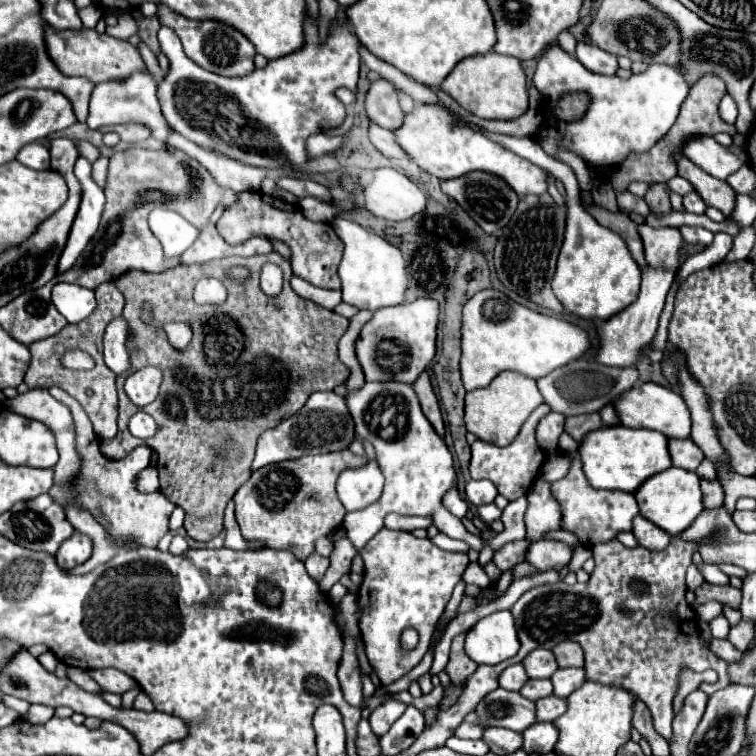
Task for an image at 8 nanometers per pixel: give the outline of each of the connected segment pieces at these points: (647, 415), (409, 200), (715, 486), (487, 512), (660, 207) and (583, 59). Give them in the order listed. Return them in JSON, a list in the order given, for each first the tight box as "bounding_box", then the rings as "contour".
[{"bounding_box":[612,383,690,439],"contour":[[[642,383],[638,387],[632,387],[630,391],[622,393],[612,405],[616,409],[620,423],[626,427],[654,429],[654,431],[664,433],[666,437],[676,437],[676,439],[690,437],[690,411],[688,411],[684,399],[668,387],[662,387],[656,383]]]},{"bounding_box":[362,167,426,221],"contour":[[[380,167],[372,173],[372,181],[362,187],[364,207],[390,221],[408,219],[426,207],[426,195],[404,173],[392,167]]]},{"bounding_box":[700,479,724,509],"contour":[[[700,479],[700,487],[704,493],[704,507],[712,509],[712,507],[720,507],[724,503],[724,491],[722,485],[718,483],[718,479]]]},{"bounding_box":[478,503,502,523],"contour":[[[490,503],[490,505],[482,505],[482,507],[478,507],[478,515],[480,515],[480,519],[482,519],[484,523],[492,523],[494,519],[500,519],[502,511],[500,511],[494,503]]]},{"bounding_box":[644,183,672,215],"contour":[[[652,183],[648,193],[644,195],[644,201],[648,203],[652,213],[660,215],[660,213],[670,213],[672,211],[672,205],[670,205],[670,199],[668,199],[664,183]]]},{"bounding_box":[576,43,618,75],"contour":[[[578,43],[576,47],[576,57],[578,61],[590,69],[592,73],[600,73],[600,75],[616,75],[618,71],[618,57],[610,55],[602,49],[596,49],[594,45],[588,43]]]}]

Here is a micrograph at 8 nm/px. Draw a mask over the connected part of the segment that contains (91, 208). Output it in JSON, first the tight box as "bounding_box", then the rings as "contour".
{"bounding_box":[58,157,104,273],"contour":[[[82,157],[82,161],[76,161],[76,165],[74,165],[74,175],[78,177],[78,181],[82,185],[82,201],[80,201],[76,219],[72,223],[70,235],[68,235],[68,243],[60,257],[58,273],[64,273],[66,269],[70,269],[74,265],[78,255],[84,251],[86,243],[96,233],[98,223],[100,223],[100,213],[104,209],[104,191],[92,179],[92,163]]]}

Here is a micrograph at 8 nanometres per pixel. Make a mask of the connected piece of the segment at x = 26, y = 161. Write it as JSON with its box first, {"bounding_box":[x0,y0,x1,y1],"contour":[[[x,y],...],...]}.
{"bounding_box":[16,141,50,171],"contour":[[[38,141],[22,147],[16,159],[18,159],[22,165],[26,165],[26,167],[30,167],[30,169],[36,169],[36,171],[46,171],[46,169],[50,169],[50,153],[48,153],[48,149],[46,149],[42,143],[38,143]]]}

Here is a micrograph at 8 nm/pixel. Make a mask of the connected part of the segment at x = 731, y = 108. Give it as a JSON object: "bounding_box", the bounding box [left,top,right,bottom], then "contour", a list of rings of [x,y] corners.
{"bounding_box":[720,95,738,123],"contour":[[[724,95],[724,99],[720,101],[720,117],[726,123],[734,123],[736,121],[736,115],[738,115],[738,109],[736,109],[734,99],[730,95]]]}

